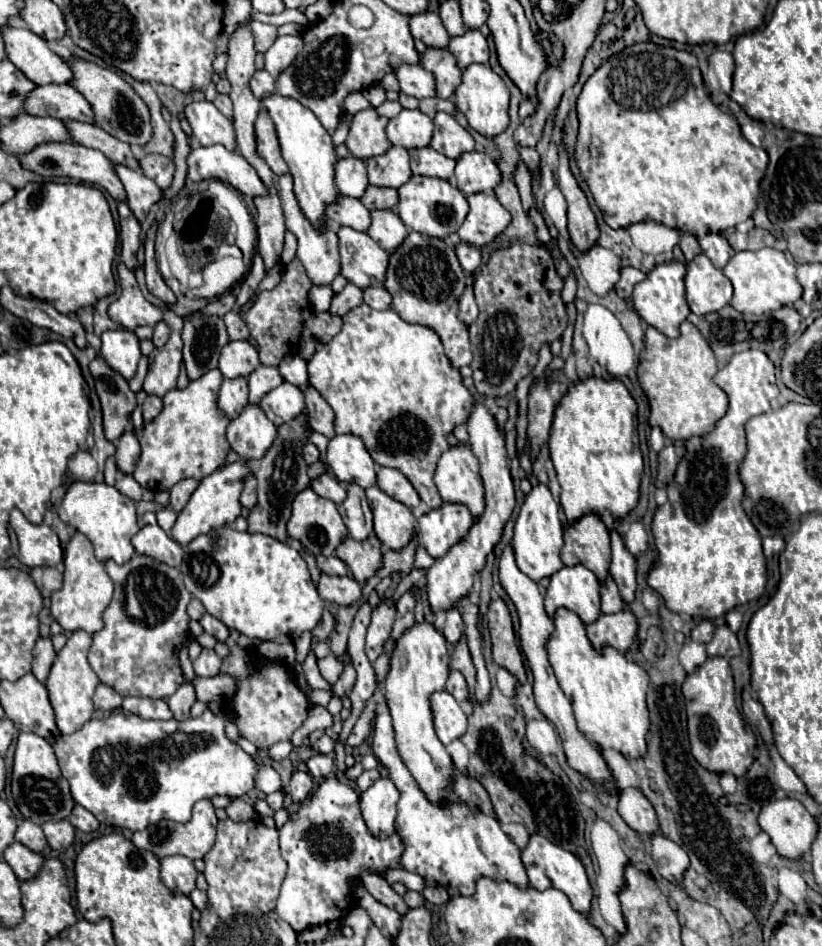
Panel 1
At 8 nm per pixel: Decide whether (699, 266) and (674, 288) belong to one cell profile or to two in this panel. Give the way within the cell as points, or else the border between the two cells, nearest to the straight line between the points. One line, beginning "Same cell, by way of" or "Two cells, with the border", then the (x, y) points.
Two cells, with the border (685, 264), (685, 296), (686, 301), (688, 302), (688, 307), (690, 308), (691, 312)

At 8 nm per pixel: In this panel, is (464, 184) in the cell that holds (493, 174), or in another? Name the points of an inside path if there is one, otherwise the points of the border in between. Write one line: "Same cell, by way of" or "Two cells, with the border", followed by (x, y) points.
Same cell, by way of (472, 170), (463, 172)

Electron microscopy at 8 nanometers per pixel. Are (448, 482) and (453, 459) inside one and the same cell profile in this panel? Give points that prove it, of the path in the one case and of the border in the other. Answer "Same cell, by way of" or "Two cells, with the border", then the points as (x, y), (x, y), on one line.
Same cell, by way of (443, 472)

